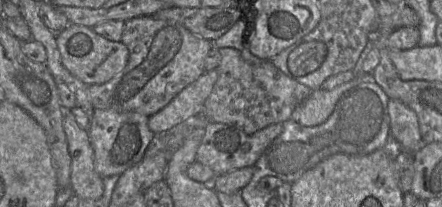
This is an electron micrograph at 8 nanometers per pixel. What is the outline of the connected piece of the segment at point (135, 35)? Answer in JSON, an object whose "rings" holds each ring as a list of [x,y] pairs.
{"rings":[[[153,16],[126,21],[122,42],[129,50],[126,68],[104,84],[88,85],[91,103],[94,109],[136,112],[148,118],[166,107],[205,72],[205,58],[212,49],[211,41],[174,21]]]}

